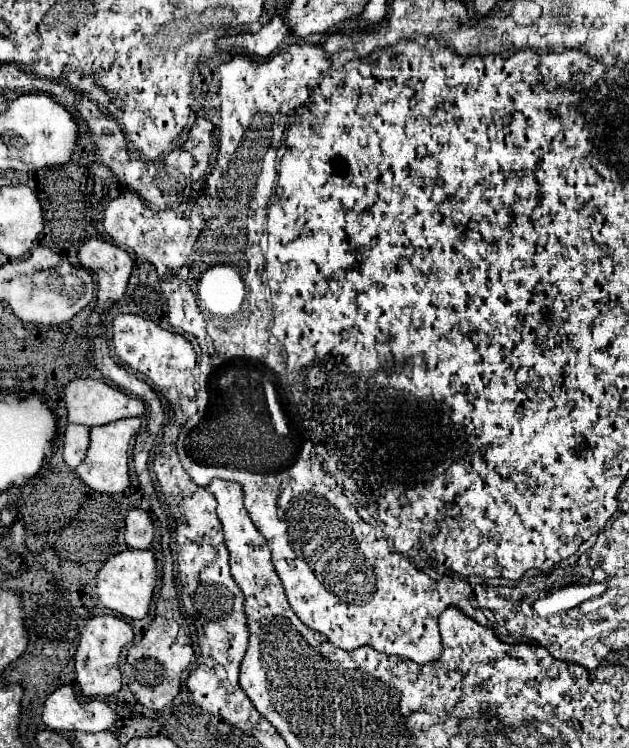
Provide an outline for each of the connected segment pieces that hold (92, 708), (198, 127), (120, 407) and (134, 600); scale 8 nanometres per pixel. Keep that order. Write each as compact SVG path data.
M61 686L55 690L43 710L43 722L57 732L81 730L81 732L103 732L111 728L117 720L117 714L103 700L87 700L83 704L75 696L73 686Z
M199 118L193 124L193 128L189 132L189 138L183 145L187 152L190 152L197 158L197 166L193 168L193 174L191 174L193 180L199 180L199 178L205 176L205 170L209 166L209 158L213 154L213 130L215 130L215 126L209 120Z
M93 378L85 380L71 380L65 386L65 402L69 410L69 422L73 424L83 424L87 428L93 426L103 426L121 418L133 418L133 416L143 416L145 414L145 402L139 398L133 398L121 390L111 388L109 384Z
M129 548L121 554L111 556L97 576L97 594L105 608L125 618L145 618L151 606L151 598L157 586L155 554L151 550Z

